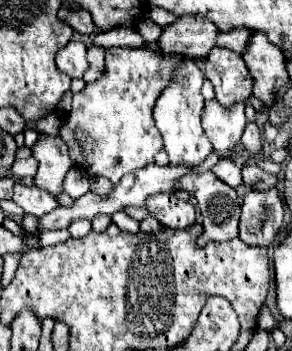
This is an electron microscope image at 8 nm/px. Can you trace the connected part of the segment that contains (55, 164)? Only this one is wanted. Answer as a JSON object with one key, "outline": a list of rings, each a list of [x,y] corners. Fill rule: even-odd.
{"outline":[[[40,136],[36,146],[32,148],[34,158],[38,160],[38,172],[34,176],[34,186],[46,190],[50,196],[58,198],[64,192],[62,182],[68,170],[74,166],[68,146],[60,136]]]}

